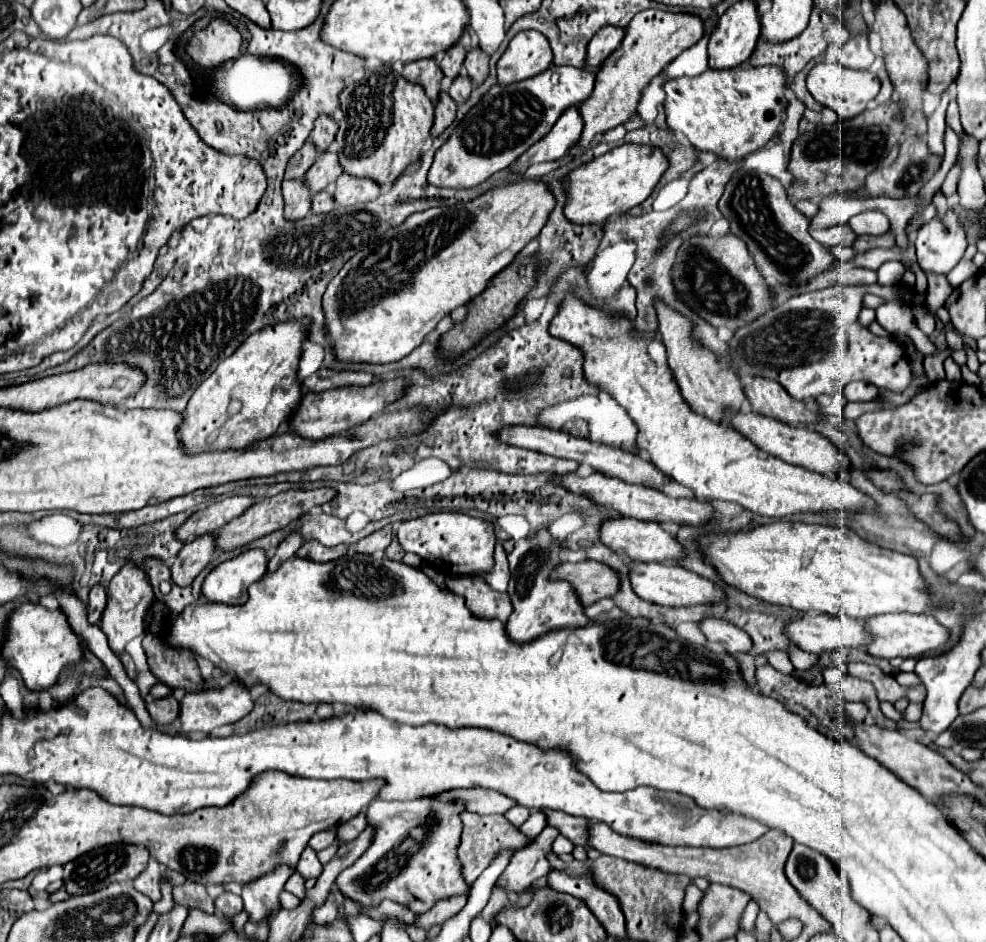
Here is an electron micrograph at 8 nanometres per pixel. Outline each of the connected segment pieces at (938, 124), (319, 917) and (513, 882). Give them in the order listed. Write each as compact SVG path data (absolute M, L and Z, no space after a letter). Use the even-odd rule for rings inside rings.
M946 102L934 112L934 116L928 122L928 148L932 154L944 154L944 142L942 142L946 128L944 116L946 116Z
M334 888L334 890L330 892L330 898L326 900L326 904L314 908L314 914L312 914L314 924L330 926L330 924L336 920L336 916L338 916L338 902L340 902L340 898L338 898L336 892L338 892L338 890Z
M546 826L542 830L542 834L526 848L518 850L508 868L504 870L504 874L498 878L496 884L504 886L508 894L518 894L524 888L528 888L534 880L538 880L540 876L546 876L550 870L548 864L548 852L550 852L550 844L554 842L554 838L558 836L558 828Z

